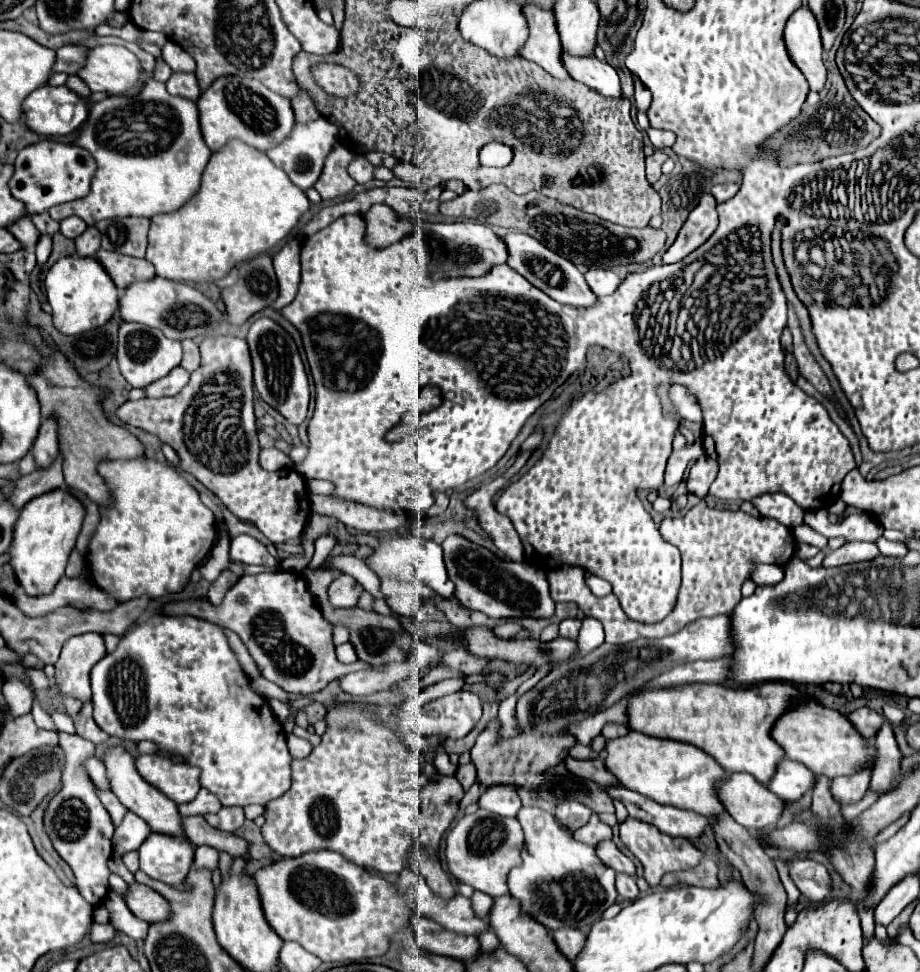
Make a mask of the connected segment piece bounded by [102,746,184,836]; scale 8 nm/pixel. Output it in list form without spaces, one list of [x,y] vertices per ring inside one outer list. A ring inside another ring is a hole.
[[[110,746],[104,750],[104,758],[102,758],[104,766],[106,766],[106,774],[108,774],[108,782],[112,792],[118,796],[118,800],[136,816],[140,816],[142,820],[146,820],[146,824],[152,828],[152,832],[158,834],[168,834],[168,836],[184,836],[182,832],[182,824],[180,824],[180,814],[178,814],[178,806],[166,796],[162,794],[158,788],[154,788],[152,784],[148,784],[136,770],[136,760],[132,754],[126,752],[124,746]]]

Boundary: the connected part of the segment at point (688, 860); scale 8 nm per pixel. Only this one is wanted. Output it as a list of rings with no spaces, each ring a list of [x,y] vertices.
[[[628,818],[624,824],[620,824],[620,840],[644,866],[644,878],[650,886],[658,886],[662,876],[668,872],[682,872],[694,868],[698,864],[698,856],[704,856],[704,851],[697,846],[692,846],[690,840],[680,836],[678,838],[668,836],[658,828],[654,828],[652,824],[646,824],[636,818]]]

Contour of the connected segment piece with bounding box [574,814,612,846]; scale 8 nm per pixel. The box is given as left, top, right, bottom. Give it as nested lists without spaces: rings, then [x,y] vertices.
[[[592,814],[592,818],[588,820],[586,826],[578,828],[574,832],[574,838],[578,842],[584,842],[584,844],[590,844],[590,846],[596,846],[598,842],[602,840],[610,840],[612,838],[612,828],[608,824],[604,824],[598,814]]]

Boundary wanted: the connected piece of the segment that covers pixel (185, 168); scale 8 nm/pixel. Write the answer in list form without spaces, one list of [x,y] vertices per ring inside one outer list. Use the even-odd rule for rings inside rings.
[[[74,74],[68,76],[66,88],[88,102],[88,118],[80,136],[72,144],[86,148],[94,156],[98,168],[88,196],[48,210],[56,222],[62,222],[72,214],[78,214],[88,226],[104,218],[152,218],[160,212],[178,210],[198,192],[200,176],[212,152],[202,140],[198,108],[194,102],[170,96],[166,86],[154,78],[146,80],[138,96],[108,96],[100,102],[90,100],[90,88]],[[180,150],[186,152],[184,164],[176,162]]]

